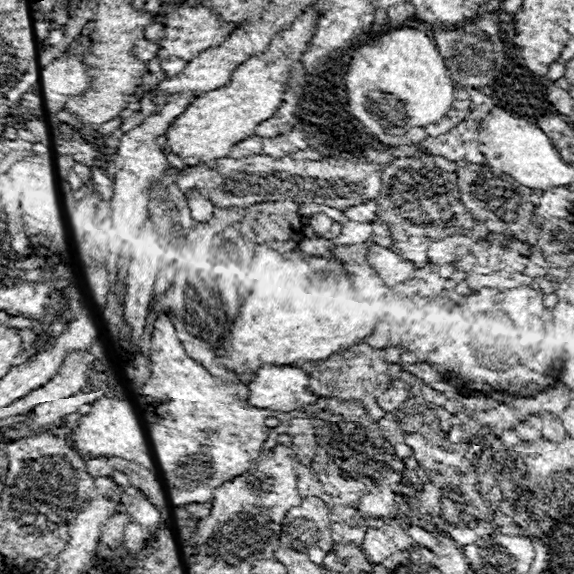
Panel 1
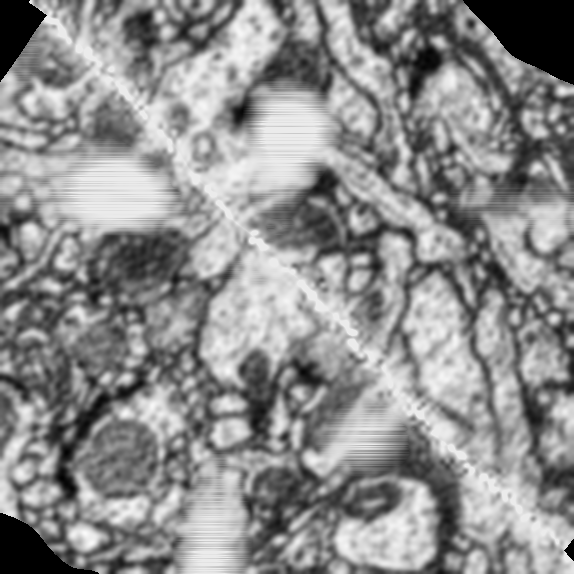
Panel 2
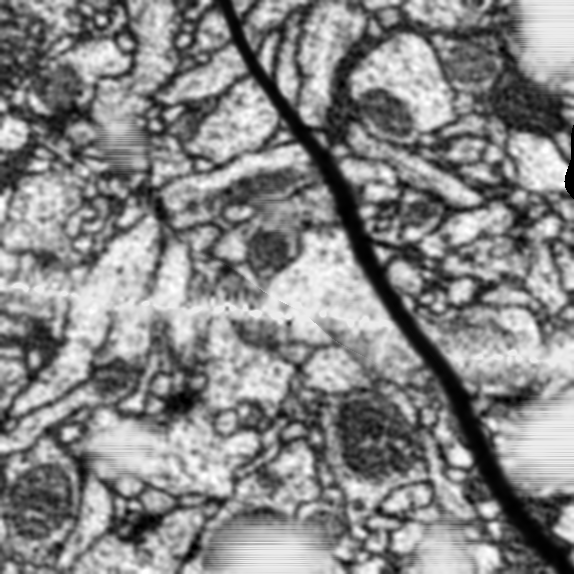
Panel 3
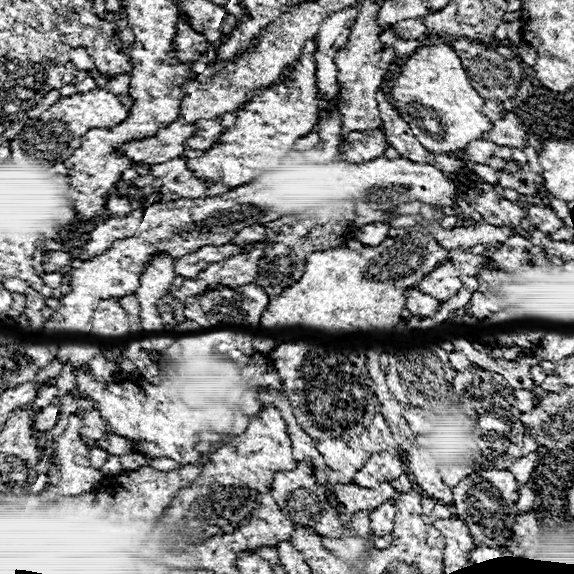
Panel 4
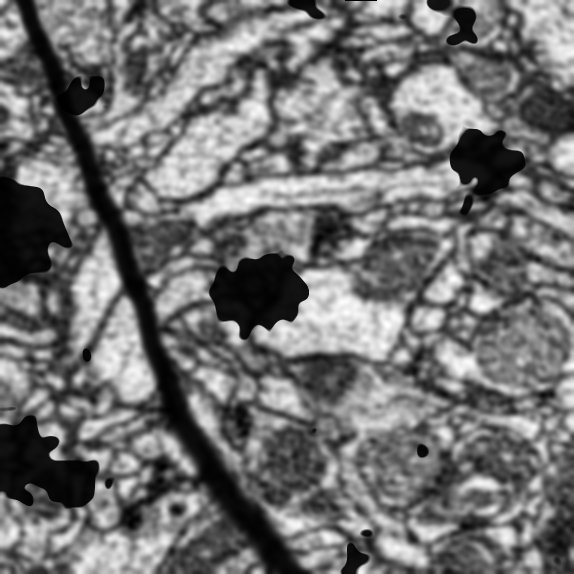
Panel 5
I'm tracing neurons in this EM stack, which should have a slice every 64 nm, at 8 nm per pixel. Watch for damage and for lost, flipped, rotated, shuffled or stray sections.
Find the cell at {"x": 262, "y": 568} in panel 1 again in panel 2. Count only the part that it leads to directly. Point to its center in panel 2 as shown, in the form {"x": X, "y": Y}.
{"x": 67, "y": 141}

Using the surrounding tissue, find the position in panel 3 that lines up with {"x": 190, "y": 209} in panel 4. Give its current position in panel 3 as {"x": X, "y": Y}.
{"x": 182, "y": 190}

